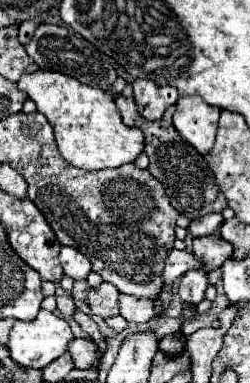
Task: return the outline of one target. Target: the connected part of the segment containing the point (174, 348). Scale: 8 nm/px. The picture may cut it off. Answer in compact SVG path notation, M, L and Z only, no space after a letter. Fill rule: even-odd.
M176 332L176 334L166 334L162 340L160 340L160 348L162 348L162 352L166 352L166 354L178 354L180 350L184 350L184 342L186 342L186 338L184 338L184 334L182 332Z

